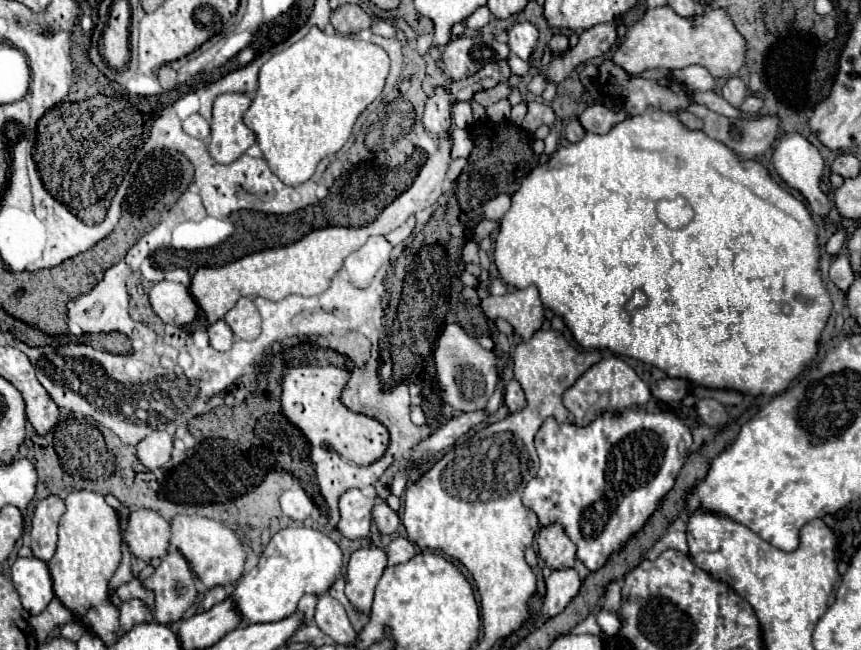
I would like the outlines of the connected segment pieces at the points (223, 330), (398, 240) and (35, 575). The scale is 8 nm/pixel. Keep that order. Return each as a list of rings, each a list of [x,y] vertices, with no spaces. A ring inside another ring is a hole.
[[[218,320],[214,322],[210,328],[208,328],[208,336],[210,336],[210,346],[224,352],[224,350],[230,350],[232,344],[234,344],[234,334],[230,330],[230,326],[224,322],[224,320]]]
[[[410,216],[400,228],[396,228],[396,230],[392,230],[388,236],[386,236],[386,240],[392,244],[392,246],[398,246],[398,244],[402,244],[410,234],[412,234],[412,230],[414,230],[414,216]]]
[[[18,558],[10,568],[12,584],[20,596],[22,606],[30,614],[40,614],[54,598],[48,564],[38,558]]]

